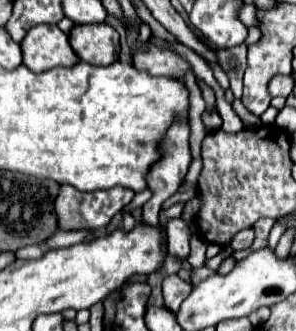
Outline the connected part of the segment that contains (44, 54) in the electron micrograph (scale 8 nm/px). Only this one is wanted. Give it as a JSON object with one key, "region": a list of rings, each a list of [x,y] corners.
{"region":[[[36,26],[20,44],[22,64],[32,72],[44,72],[56,66],[74,66],[78,56],[68,44],[68,36],[58,26]]]}

